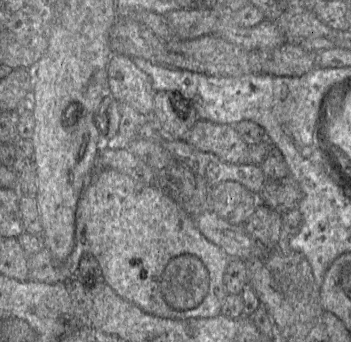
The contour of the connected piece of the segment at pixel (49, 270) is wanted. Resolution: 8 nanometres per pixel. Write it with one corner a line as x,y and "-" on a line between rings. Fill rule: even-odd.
97,167
78,200
74,240
74,248
63,263
57,263
45,248
29,256
29,280
46,284
68,281
77,277
82,256
90,253
99,264
104,282
148,314
169,319
213,318
221,314
228,295
224,274
231,258
199,231
186,211
153,184
136,181
111,168

